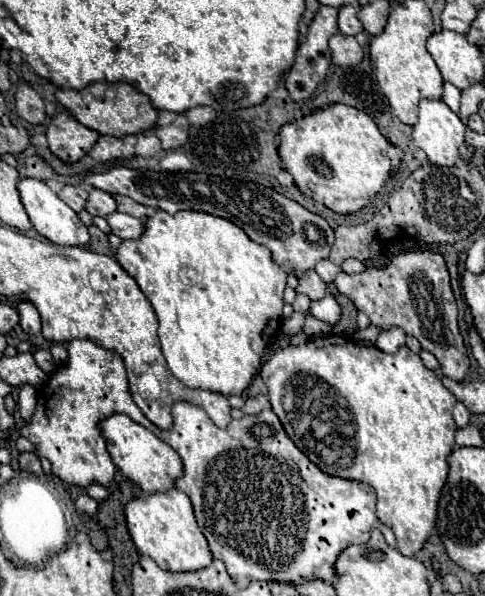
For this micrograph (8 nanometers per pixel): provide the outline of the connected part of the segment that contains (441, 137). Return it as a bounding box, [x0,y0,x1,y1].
[413,100,465,168]

